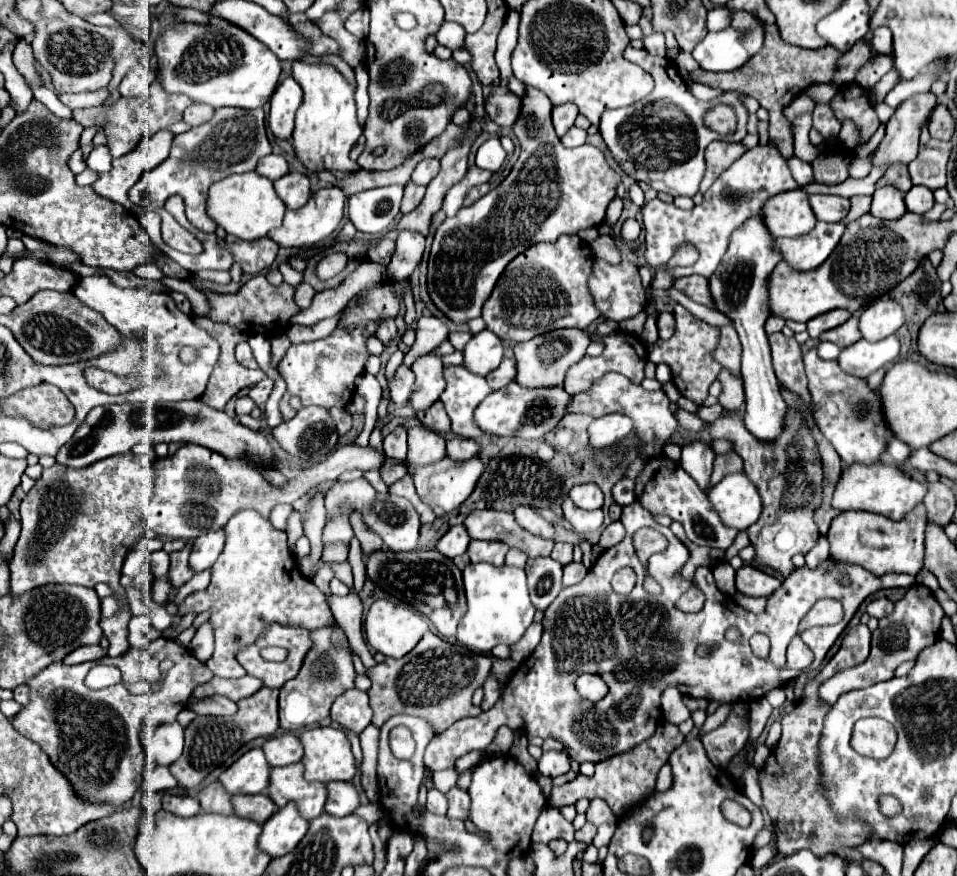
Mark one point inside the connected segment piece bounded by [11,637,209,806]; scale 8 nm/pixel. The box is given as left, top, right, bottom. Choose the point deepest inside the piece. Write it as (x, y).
(79, 729)

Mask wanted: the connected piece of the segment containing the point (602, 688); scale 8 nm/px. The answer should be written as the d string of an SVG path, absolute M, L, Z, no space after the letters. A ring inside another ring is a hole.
M583 674L577 680L577 692L587 700L597 702L607 694L607 684L599 674Z

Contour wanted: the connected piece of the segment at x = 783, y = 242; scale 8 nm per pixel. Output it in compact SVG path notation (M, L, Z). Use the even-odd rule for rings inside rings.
M817 222L815 228L797 238L777 238L775 240L775 252L783 256L783 260L801 272L815 270L819 264L823 264L833 248L839 244L843 236L845 226L841 222L837 224L827 224L827 222Z

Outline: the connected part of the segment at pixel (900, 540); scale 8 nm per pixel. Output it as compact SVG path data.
M917 504L903 520L891 520L871 512L843 512L839 514L829 528L829 558L839 564L859 564L877 576L889 572L903 572L915 576L923 566L923 538L927 528L927 510L923 504Z

